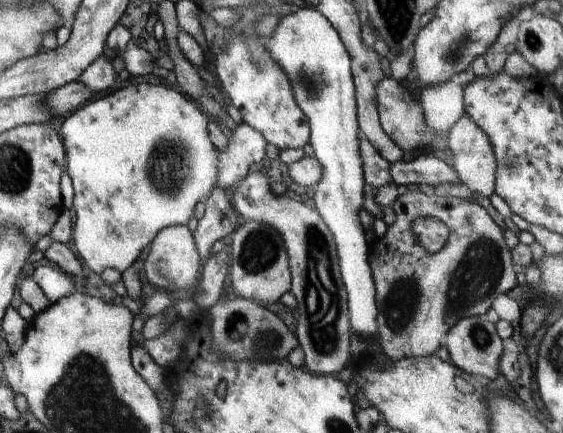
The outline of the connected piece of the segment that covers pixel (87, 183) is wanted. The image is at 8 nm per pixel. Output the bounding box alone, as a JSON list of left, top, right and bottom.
[63,84,218,275]

